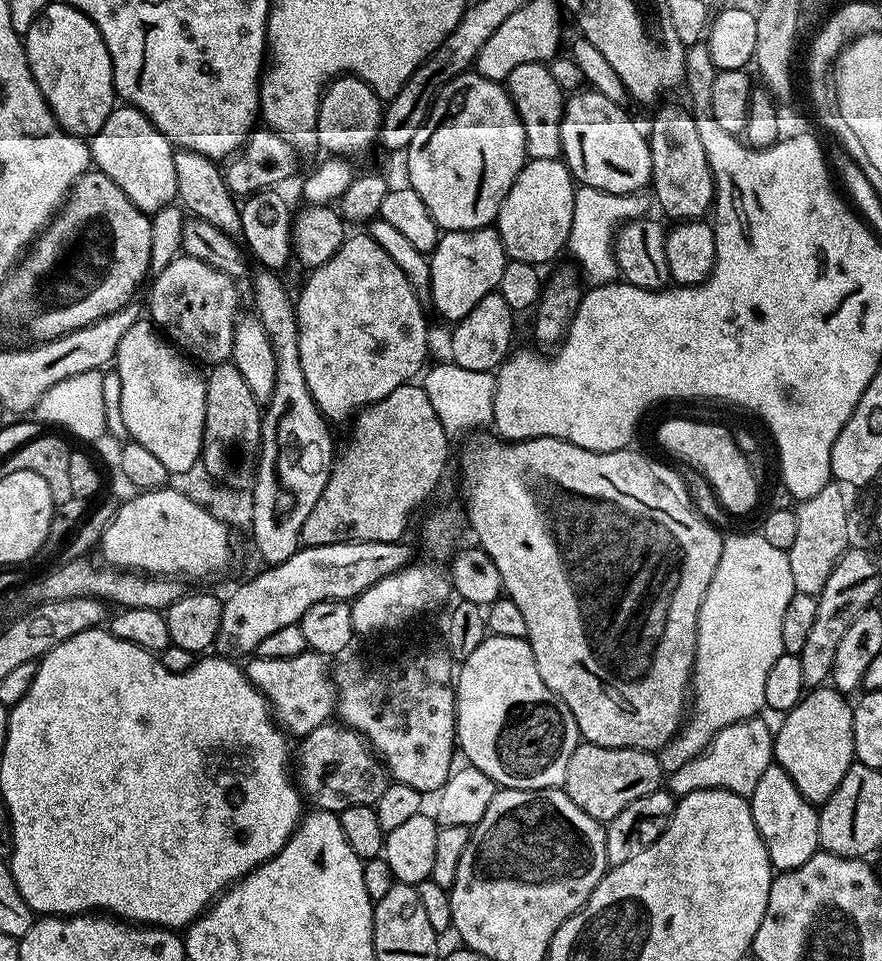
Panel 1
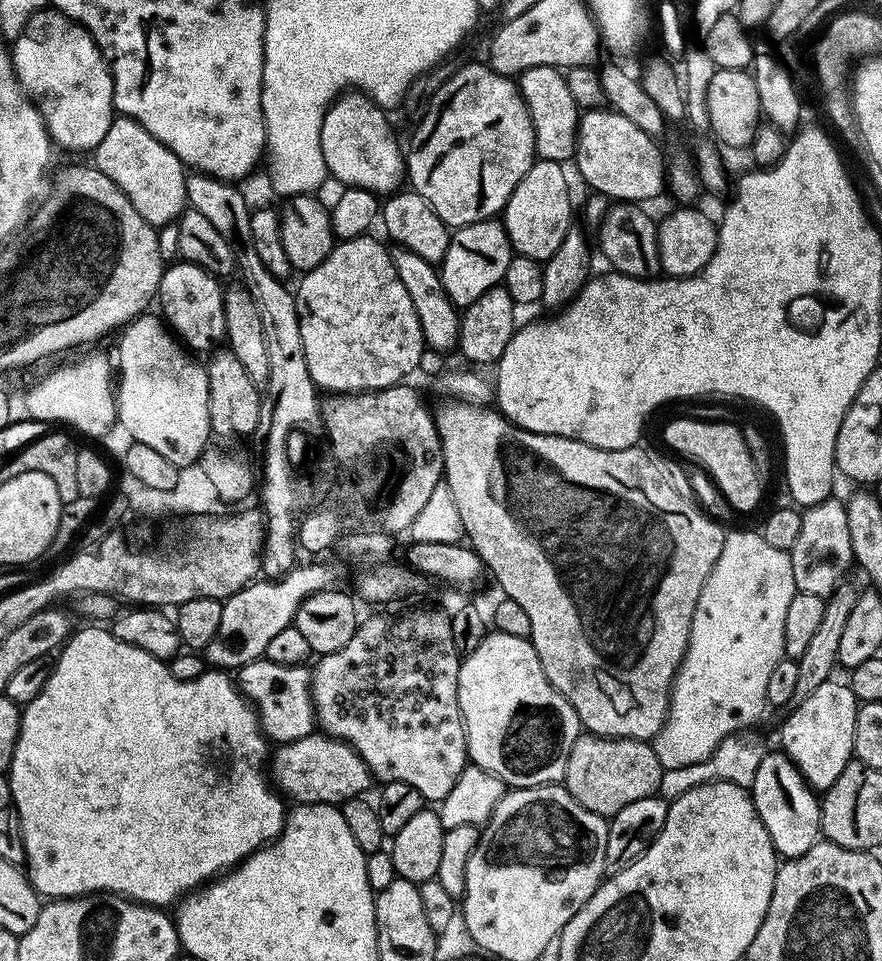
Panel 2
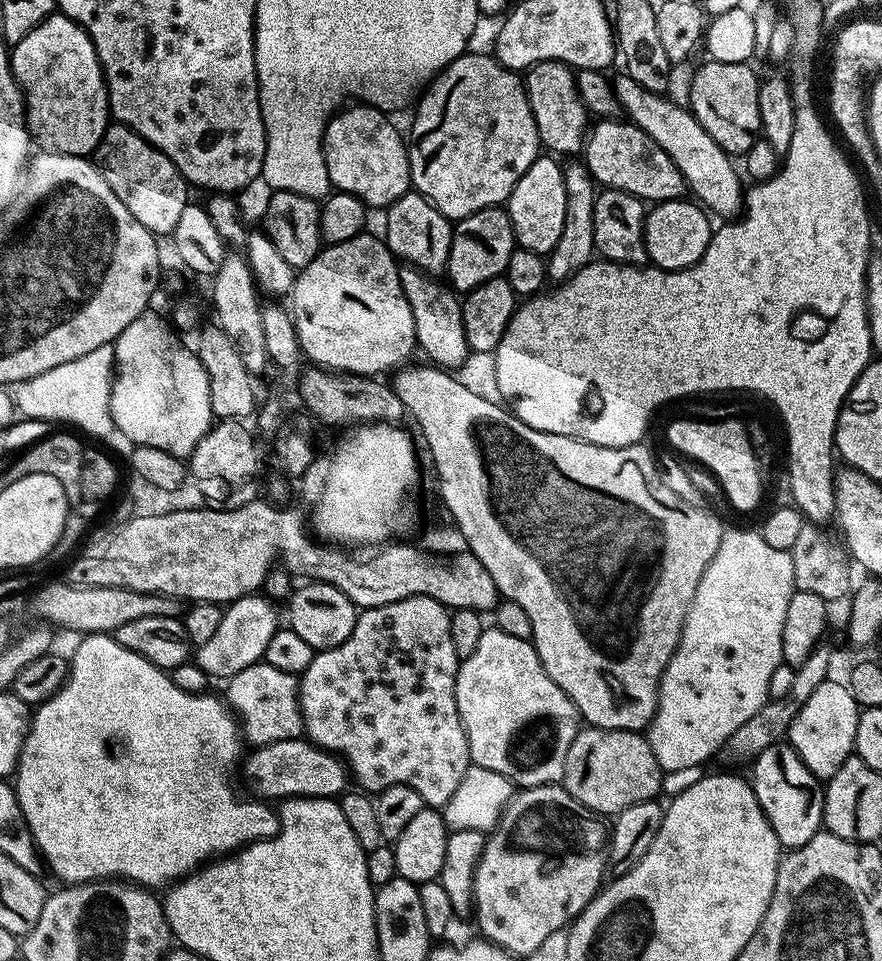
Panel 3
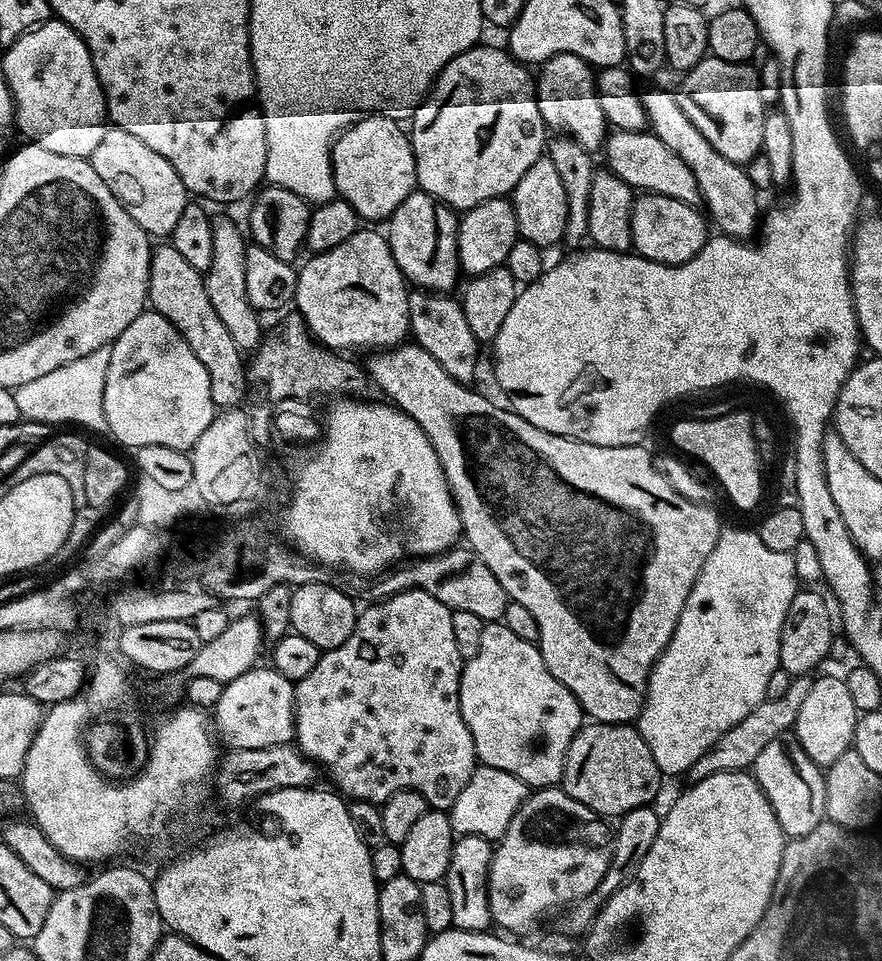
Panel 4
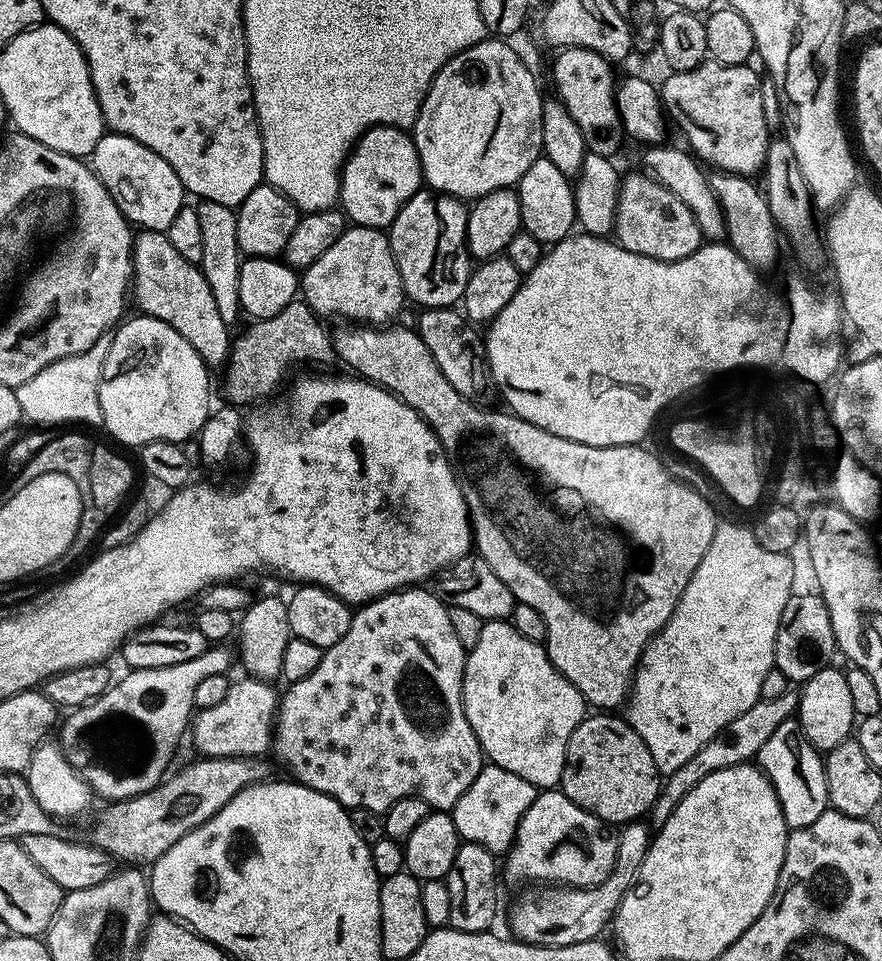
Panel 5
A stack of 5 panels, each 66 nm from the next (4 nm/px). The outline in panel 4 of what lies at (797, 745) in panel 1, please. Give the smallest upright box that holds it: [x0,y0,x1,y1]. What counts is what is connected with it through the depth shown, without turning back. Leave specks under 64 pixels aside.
[794,675,858,770]

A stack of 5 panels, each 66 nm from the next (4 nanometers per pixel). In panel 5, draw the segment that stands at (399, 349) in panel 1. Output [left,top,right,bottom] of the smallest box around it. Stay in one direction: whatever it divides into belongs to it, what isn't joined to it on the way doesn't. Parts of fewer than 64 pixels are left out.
[302,226,406,326]

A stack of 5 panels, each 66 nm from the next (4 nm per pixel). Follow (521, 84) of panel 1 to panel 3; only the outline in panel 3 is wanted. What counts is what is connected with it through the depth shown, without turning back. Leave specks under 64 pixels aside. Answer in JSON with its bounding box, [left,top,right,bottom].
[526,60,590,154]

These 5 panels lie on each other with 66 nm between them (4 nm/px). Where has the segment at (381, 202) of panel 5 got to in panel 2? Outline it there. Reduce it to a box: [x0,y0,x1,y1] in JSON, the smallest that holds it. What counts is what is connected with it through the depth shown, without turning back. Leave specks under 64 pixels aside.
[320,90,406,194]

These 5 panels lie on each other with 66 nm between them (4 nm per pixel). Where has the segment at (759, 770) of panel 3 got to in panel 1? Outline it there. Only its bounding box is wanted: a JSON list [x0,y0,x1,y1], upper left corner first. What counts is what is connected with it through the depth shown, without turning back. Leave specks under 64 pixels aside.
[750,762,820,873]

